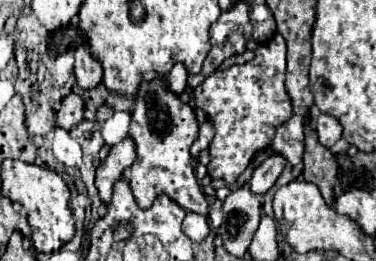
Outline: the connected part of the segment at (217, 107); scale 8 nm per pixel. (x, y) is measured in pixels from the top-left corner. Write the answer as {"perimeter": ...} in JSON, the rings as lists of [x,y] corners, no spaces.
{"perimeter":[[[275,33],[271,41],[261,43],[255,49],[251,61],[233,65],[225,71],[217,69],[193,91],[195,105],[207,113],[207,119],[215,129],[215,137],[209,145],[211,163],[207,165],[211,179],[235,183],[253,157],[271,145],[275,129],[291,119],[293,107],[285,89],[285,53],[283,35]]]}

